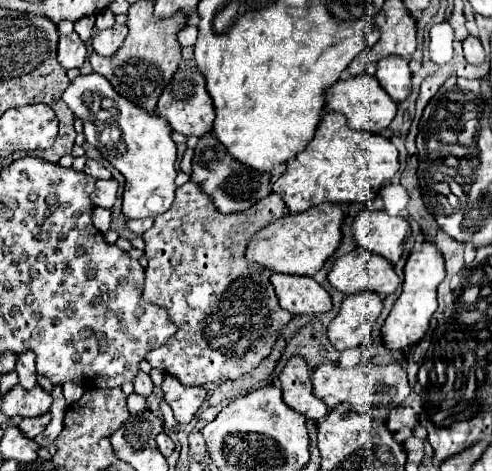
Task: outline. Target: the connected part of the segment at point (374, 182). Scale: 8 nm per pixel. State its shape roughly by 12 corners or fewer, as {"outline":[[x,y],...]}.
{"outline":[[321,117],[273,183],[289,211],[369,203],[399,169],[395,145]]}

